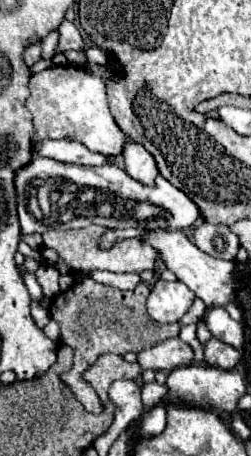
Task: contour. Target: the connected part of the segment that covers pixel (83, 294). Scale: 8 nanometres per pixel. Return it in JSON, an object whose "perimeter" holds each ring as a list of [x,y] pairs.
{"perimeter":[[[86,278],[72,286],[66,292],[58,294],[52,302],[50,316],[62,326],[62,342],[74,346],[74,366],[70,372],[62,374],[62,382],[70,386],[74,398],[92,414],[100,414],[104,404],[100,402],[96,390],[80,378],[86,366],[94,364],[94,360],[106,352],[114,352],[124,356],[126,352],[142,352],[160,344],[166,338],[176,338],[180,328],[178,324],[158,324],[146,312],[146,298],[150,294],[150,286],[140,282],[134,290],[118,290],[114,286],[104,286]]]}

